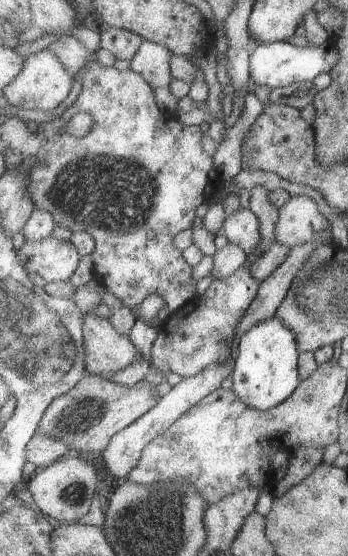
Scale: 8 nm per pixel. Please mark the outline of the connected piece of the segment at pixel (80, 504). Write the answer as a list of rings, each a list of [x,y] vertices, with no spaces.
[[[79,457],[60,459],[56,464],[37,471],[31,476],[29,482],[30,484],[25,484],[25,486],[31,491],[38,510],[57,525],[78,523],[82,516],[86,516],[90,512],[92,500],[99,493],[94,492],[98,488],[96,466]]]

